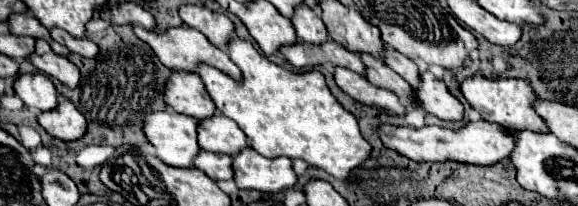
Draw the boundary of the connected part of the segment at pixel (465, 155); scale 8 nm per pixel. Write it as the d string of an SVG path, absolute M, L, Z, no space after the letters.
M484 120L468 122L458 130L444 128L444 126L422 126L422 128L408 128L408 126L394 126L394 124L382 124L378 126L378 136L382 144L400 156L406 156L414 162L462 162L462 164L478 164L478 166L490 166L500 162L502 158L508 158L514 148L514 136L498 128L496 124L488 124Z

